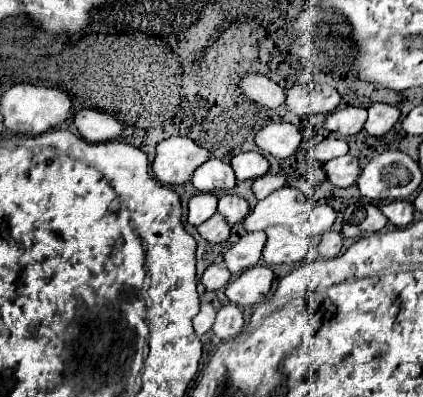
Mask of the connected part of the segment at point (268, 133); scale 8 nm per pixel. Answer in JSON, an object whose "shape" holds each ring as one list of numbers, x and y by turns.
{"shape":[[268,123,256,133,254,143,258,145,258,149,270,155,278,159,286,159,294,155,296,149,300,147,302,135,300,129,294,127,292,123]]}

